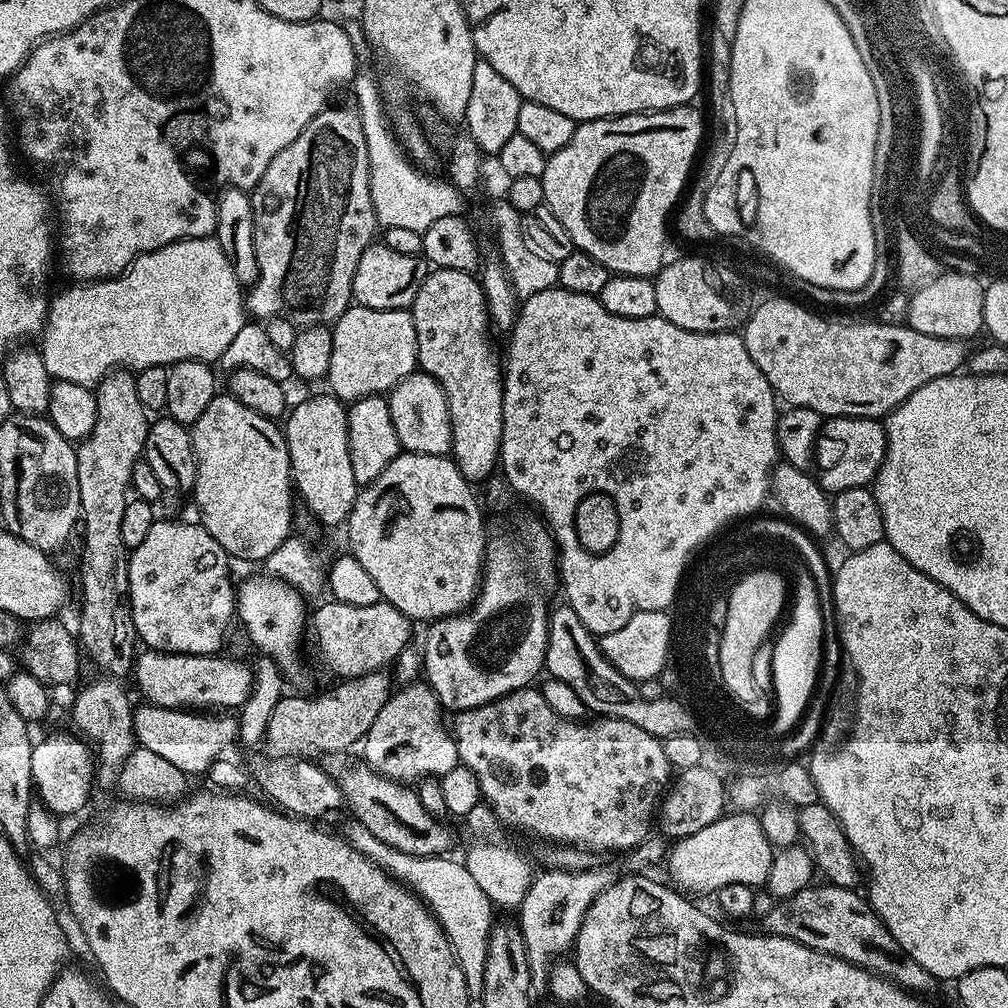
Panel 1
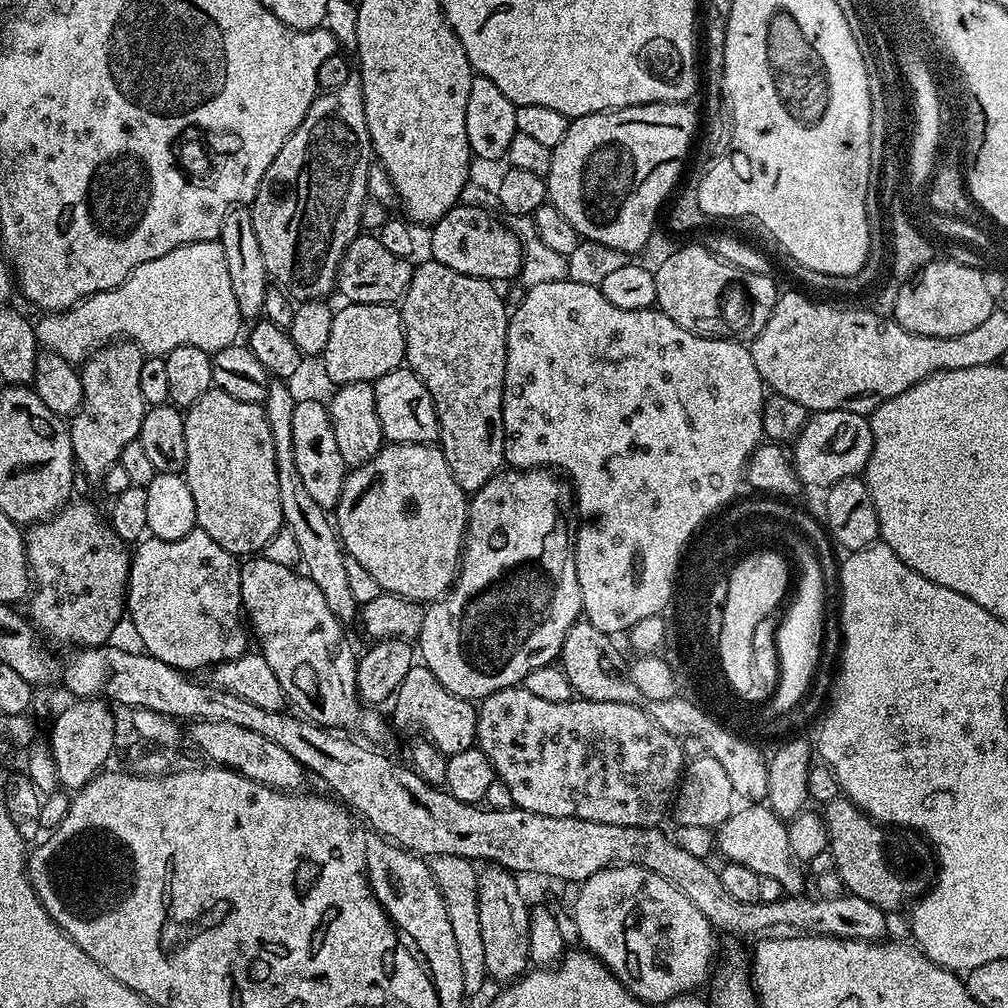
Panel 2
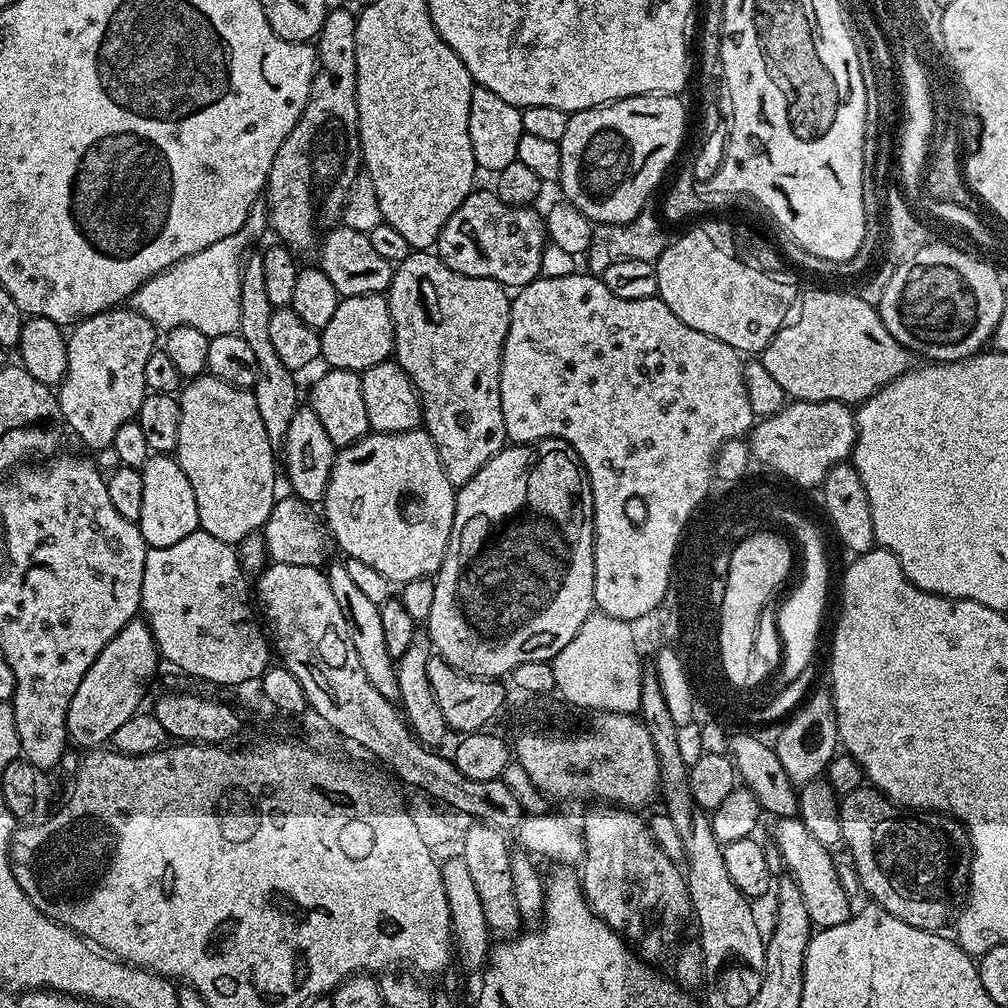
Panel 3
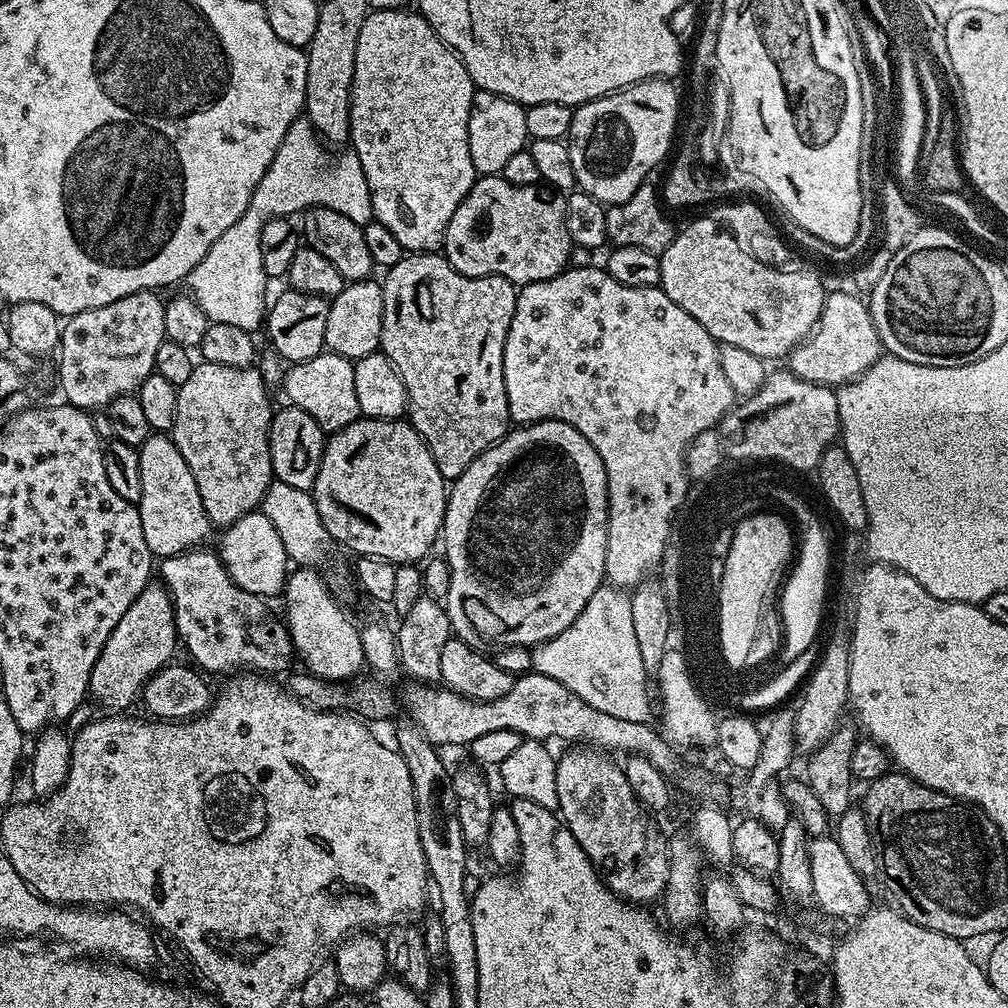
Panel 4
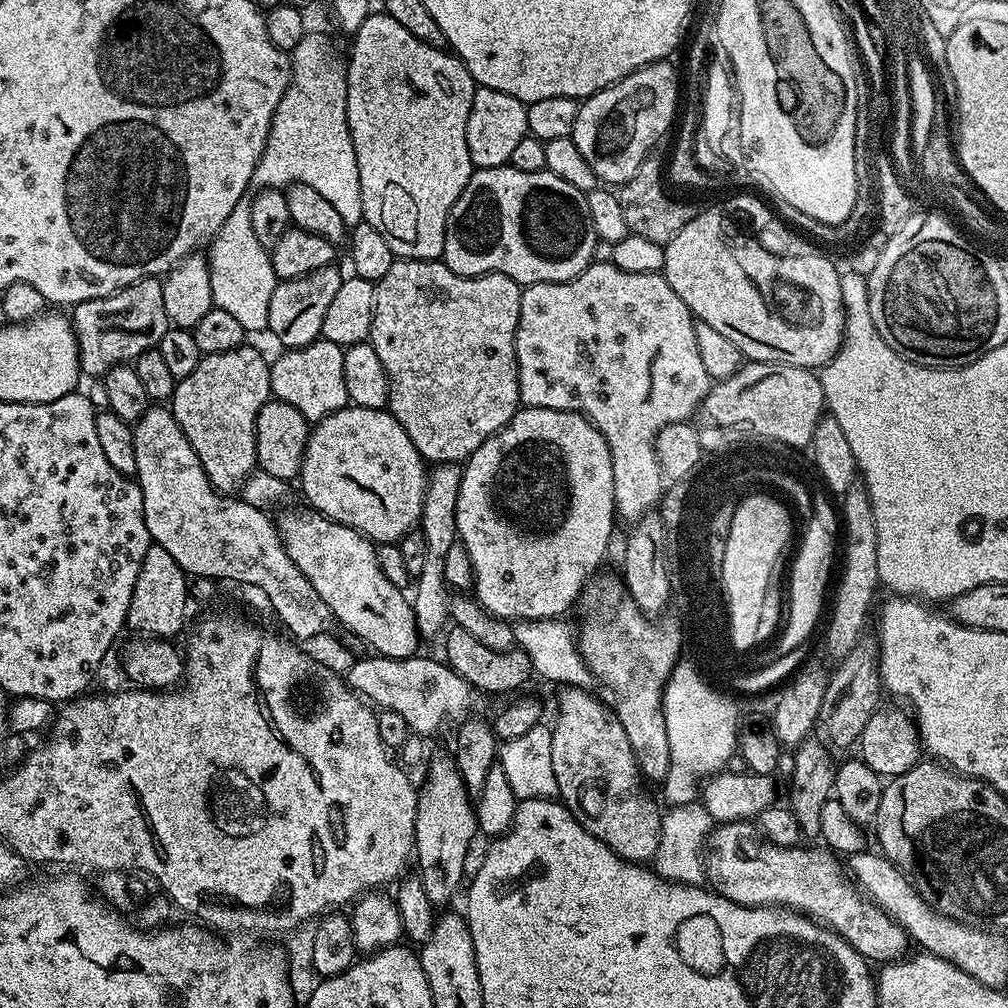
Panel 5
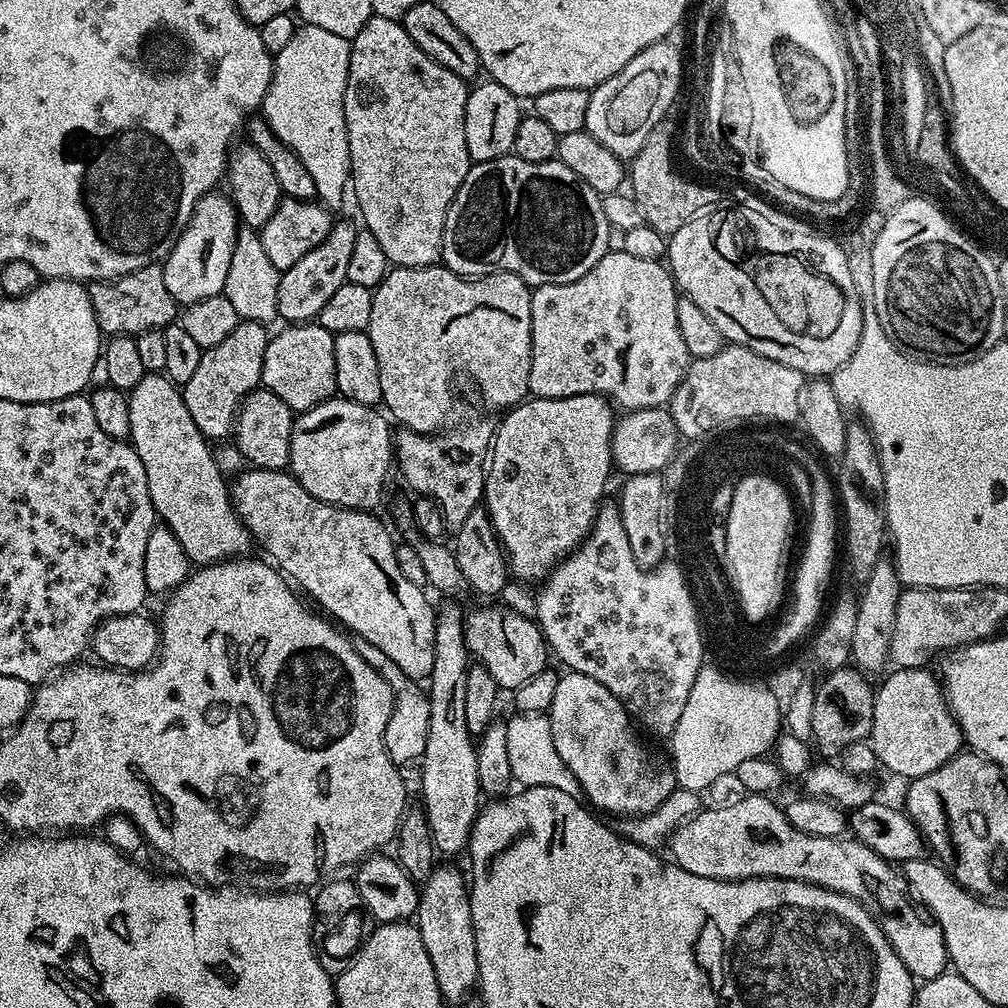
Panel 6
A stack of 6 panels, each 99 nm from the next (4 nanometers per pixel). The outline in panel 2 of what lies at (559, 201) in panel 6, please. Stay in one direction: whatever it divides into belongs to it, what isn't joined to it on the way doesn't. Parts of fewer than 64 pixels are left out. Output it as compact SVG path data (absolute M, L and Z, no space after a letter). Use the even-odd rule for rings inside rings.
M457 204L440 221L431 225L431 259L442 262L442 266L450 266L450 270L458 270L458 274L477 276L493 282L515 281L523 266L524 246L504 220L495 220L492 216L489 209Z

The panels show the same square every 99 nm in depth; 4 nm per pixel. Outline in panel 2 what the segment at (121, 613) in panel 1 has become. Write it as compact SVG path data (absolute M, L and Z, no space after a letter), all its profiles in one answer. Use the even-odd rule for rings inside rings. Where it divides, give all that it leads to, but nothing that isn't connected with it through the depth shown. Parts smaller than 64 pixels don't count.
M112 342L103 348L96 349L83 361L79 369L82 382L82 394L84 402L79 412L71 417L69 436L73 442L73 458L75 467L88 476L104 476L111 468L117 467L120 455L124 447L131 440L137 439L142 426L142 418L146 411L146 405L142 398L142 390L138 386L138 374L142 374L142 362L145 355L139 346L131 342Z

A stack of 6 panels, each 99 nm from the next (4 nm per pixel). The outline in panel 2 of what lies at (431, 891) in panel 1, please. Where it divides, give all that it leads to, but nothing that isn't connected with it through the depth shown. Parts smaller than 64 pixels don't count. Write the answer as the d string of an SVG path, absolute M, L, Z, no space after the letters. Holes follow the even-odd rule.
M442 854L431 861L432 877L440 887L442 898L448 907L448 917L454 926L454 938L462 958L464 991L469 997L476 996L484 988L488 976L486 953L482 946L482 926L478 926L478 868L475 863L454 854Z

